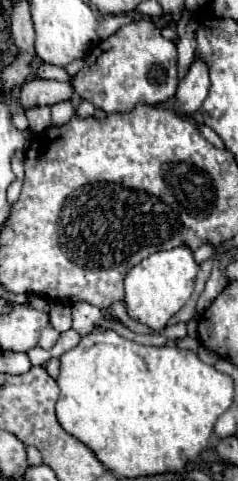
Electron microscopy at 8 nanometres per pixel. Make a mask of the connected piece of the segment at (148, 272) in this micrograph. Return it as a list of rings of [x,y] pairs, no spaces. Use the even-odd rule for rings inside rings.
[[[187,245],[149,255],[139,265],[135,265],[125,277],[127,315],[151,327],[153,331],[165,329],[167,321],[189,301],[193,287],[195,287],[197,271],[199,271],[199,265],[195,263],[193,253]]]

